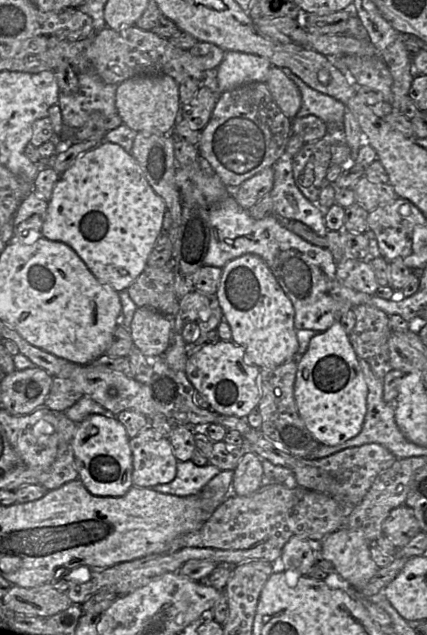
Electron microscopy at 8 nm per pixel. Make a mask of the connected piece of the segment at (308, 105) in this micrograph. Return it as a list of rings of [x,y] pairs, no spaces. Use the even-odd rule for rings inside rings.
[[[282,69],[282,71],[295,82],[302,95],[302,104],[296,117],[315,115],[327,125],[328,132],[343,130],[343,118],[346,111],[343,103],[312,89],[290,70]]]

